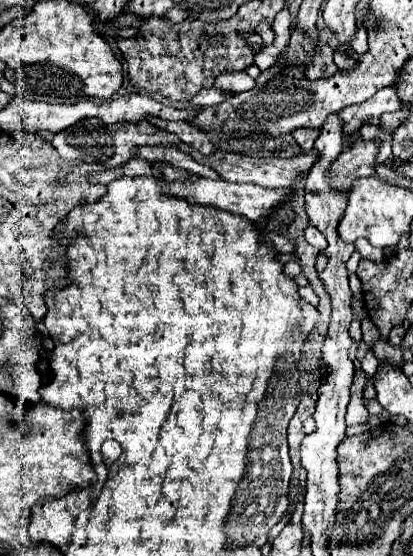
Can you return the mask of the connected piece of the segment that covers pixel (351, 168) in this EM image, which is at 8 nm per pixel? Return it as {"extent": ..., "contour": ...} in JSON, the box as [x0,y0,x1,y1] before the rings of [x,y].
{"extent":[330,133,380,193],"contour":[[[358,133],[350,135],[348,141],[354,141],[354,145],[342,151],[330,167],[330,185],[334,185],[334,189],[342,189],[342,193],[350,193],[354,179],[374,175],[372,163],[376,161],[376,151],[380,147],[374,141],[360,139]]]}

